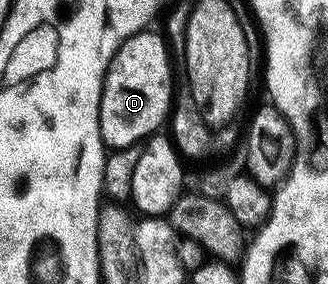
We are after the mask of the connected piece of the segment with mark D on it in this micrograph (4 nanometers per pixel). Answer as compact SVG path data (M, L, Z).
M154 30L136 32L119 46L113 55L109 68L105 71L105 84L101 87L101 109L99 122L101 123L101 138L110 149L129 148L133 143L144 141L154 135L161 123L166 123L171 112L171 105L175 99L175 75L169 65L169 48L165 40Z

